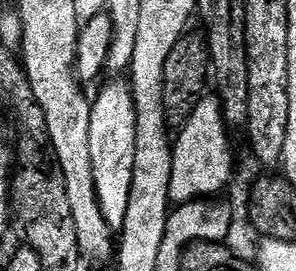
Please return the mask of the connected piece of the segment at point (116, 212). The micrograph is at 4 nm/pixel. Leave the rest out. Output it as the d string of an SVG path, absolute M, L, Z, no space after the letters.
M116 78L92 100L90 114L90 166L94 166L94 190L98 206L109 227L120 230L130 202L130 186L134 178L134 138L136 137L136 106L131 87Z

